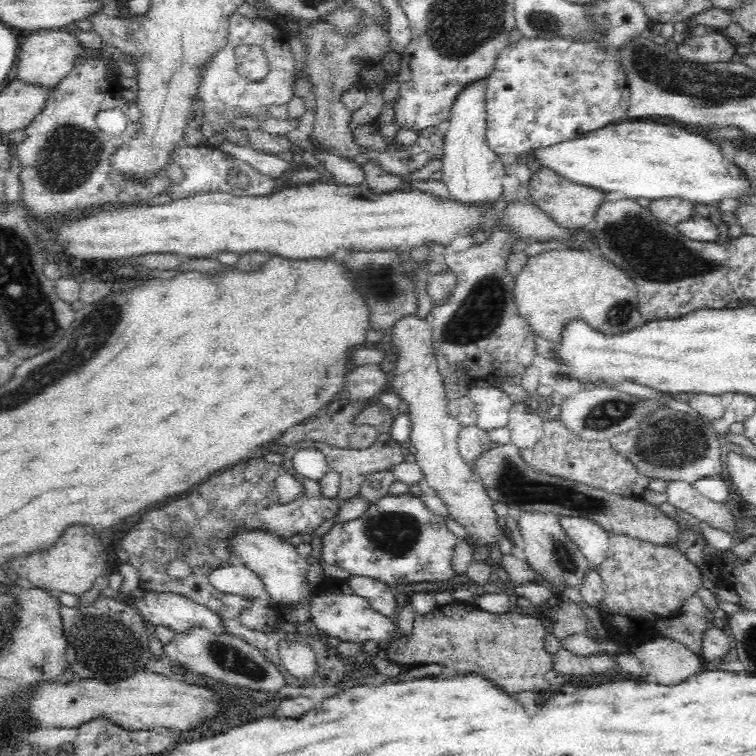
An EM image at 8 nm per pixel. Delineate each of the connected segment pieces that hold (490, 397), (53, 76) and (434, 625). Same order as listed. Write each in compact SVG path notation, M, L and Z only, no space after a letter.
M474 386L467 394L476 405L477 425L482 432L508 425L511 400L499 386Z
M46 29L45 32L40 32L40 31L35 31L35 32L31 32L28 33L30 34L30 36L26 36L26 38L24 38L24 40L20 41L20 50L19 50L19 54L20 56L18 56L18 66L16 66L16 78L20 81L22 81L23 83L28 83L30 85L34 85L34 86L38 86L38 87L44 87L47 88L47 90L52 91L53 88L57 85L60 84L60 82L62 82L62 79L65 76L68 76L68 73L70 72L73 64L74 64L74 60L76 60L76 56L79 55L91 55L91 54L81 54L80 52L80 47L78 47L78 39L76 39L76 37L74 36L74 34L72 34L72 30L70 29Z
M454 600L453 603L444 606L437 605L437 607L432 610L432 612L428 612L428 614L416 615L412 632L409 635L399 634L395 642L388 646L388 660L392 663L400 662L400 666L410 666L410 664L418 664L418 666L420 666L420 664L442 664L442 666L446 666L446 668L458 670L458 676L472 673L482 675L484 679L488 679L488 681L496 684L496 686L498 686L502 692L506 692L506 694L514 694L520 691L551 692L556 688L556 683L560 680L560 677L552 666L552 654L546 651L544 647L544 637L547 635L547 630L545 629L546 625L545 622L534 616L510 611L503 614L494 614L483 611L470 601Z

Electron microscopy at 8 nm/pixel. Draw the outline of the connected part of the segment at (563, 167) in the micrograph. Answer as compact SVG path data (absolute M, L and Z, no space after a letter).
M621 122L604 125L574 140L566 140L530 150L536 163L556 174L584 187L594 187L604 194L622 196L626 199L648 198L650 201L678 197L694 203L714 204L725 198L742 196L750 183L738 171L738 167L722 156L720 145L709 141L704 135L676 126L664 126L654 122Z

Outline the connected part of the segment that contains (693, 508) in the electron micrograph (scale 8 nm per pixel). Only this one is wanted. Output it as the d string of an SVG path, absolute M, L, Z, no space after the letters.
M683 480L667 481L667 501L676 509L685 511L712 528L736 534L742 524L742 517L730 511L730 506L721 505L698 494L694 487Z

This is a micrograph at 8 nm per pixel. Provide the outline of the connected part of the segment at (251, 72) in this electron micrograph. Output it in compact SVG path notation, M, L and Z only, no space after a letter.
M252 44L237 46L235 61L238 74L250 83L263 82L269 73L268 59L261 46Z

